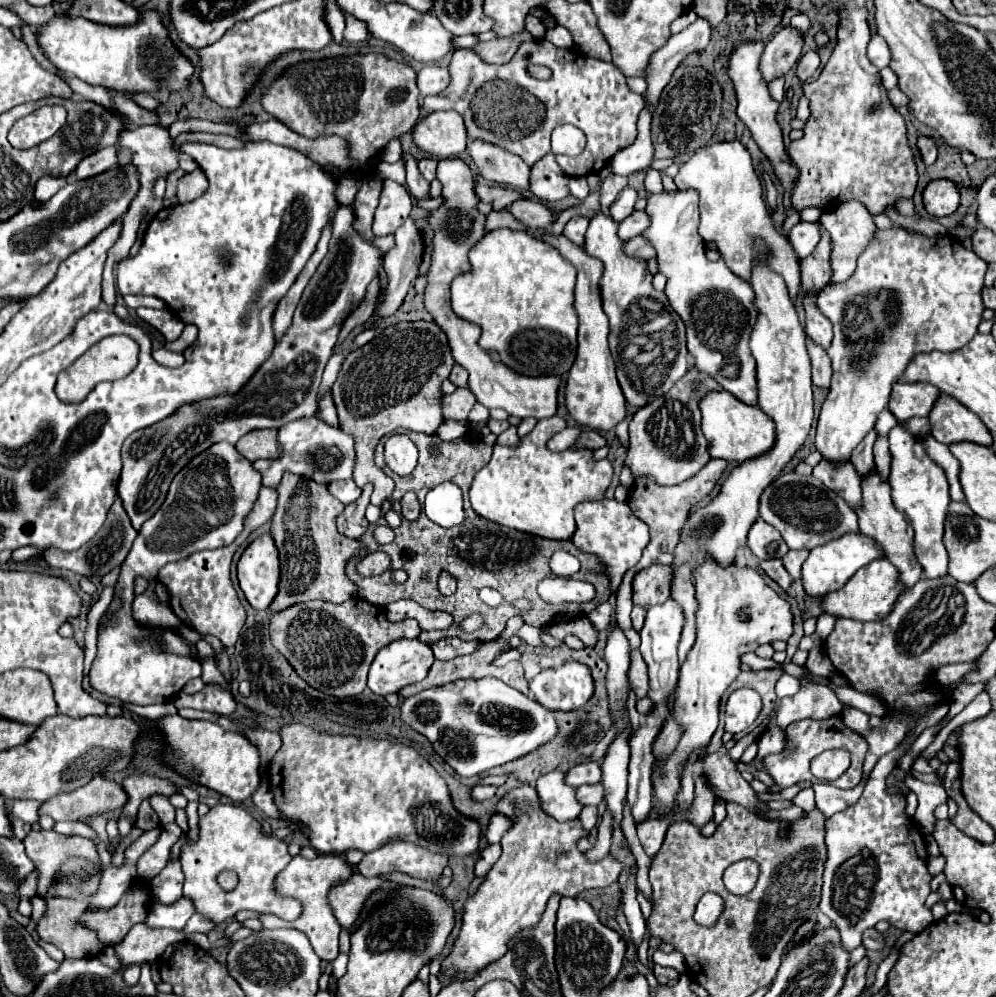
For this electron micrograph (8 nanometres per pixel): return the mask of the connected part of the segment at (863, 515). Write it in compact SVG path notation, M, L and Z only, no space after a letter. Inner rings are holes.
M876 474L870 476L870 480L862 484L862 500L864 500L864 508L858 514L860 534L876 540L876 544L884 550L884 558L898 568L898 582L904 588L912 588L922 578L922 566L918 564L916 554L914 554L914 532L908 520L900 512L896 512L892 504L890 484L882 484L882 480L878 480Z

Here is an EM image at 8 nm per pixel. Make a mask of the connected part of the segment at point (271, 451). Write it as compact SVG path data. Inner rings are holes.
M252 430L238 440L236 450L250 462L258 458L276 460L278 456L282 456L282 448L278 442L278 430Z

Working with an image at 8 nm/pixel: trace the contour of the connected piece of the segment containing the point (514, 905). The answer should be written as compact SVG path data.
M522 786L504 796L494 806L494 812L502 812L514 818L514 828L502 838L502 856L486 874L486 880L478 890L468 896L464 904L464 924L452 952L444 958L442 968L448 980L458 972L464 978L474 976L484 964L490 964L504 956L506 944L522 928L534 926L544 908L546 900L556 892L560 896L578 896L588 888L606 888L616 882L622 872L622 864L610 856L596 864L586 862L582 852L576 850L576 840L586 838L588 832L578 820L556 822L540 810L534 786Z

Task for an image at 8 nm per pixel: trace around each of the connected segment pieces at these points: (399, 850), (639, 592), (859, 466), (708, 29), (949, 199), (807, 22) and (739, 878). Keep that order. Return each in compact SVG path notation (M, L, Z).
M394 840L394 844L386 844L386 848L378 848L366 854L358 864L358 872L362 876L378 876L396 870L414 878L436 880L442 876L446 864L448 860L442 854L426 852L416 844Z
M654 564L640 570L632 582L632 602L644 610L662 604L670 598L670 572L666 566Z
M868 432L866 440L862 440L862 444L858 444L858 448L854 450L854 456L852 456L852 464L856 468L856 472L860 474L860 478L866 478L868 474L872 474L876 468L874 468L874 454L872 454L872 446L876 442L876 432Z
M698 18L692 22L688 28L684 28L680 34L670 36L670 40L652 54L648 66L646 66L646 94L644 94L644 104L650 108L650 112L656 110L660 94L664 86L670 82L672 72L676 66L690 54L690 52L700 52L708 46L712 34L712 26L706 18Z
M930 180L924 188L924 208L930 216L950 216L960 204L958 186L952 180Z
M798 12L798 14L792 16L792 26L796 30L802 30L802 34L806 36L810 32L810 28L812 28L812 18L806 12Z
M740 860L734 862L734 866L728 866L724 872L724 886L732 894L746 894L750 888L754 888L758 880L758 864L754 860Z

